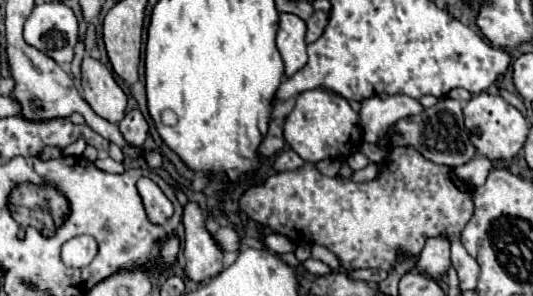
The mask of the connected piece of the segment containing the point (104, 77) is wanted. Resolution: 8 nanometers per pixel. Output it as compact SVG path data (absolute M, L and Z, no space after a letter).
M85 56L81 66L81 86L83 86L83 98L93 108L95 114L101 118L119 124L125 116L127 108L127 96L121 90L121 86L115 82L113 74L91 56Z

